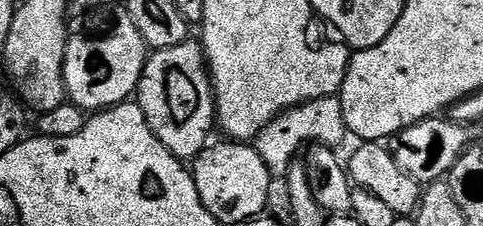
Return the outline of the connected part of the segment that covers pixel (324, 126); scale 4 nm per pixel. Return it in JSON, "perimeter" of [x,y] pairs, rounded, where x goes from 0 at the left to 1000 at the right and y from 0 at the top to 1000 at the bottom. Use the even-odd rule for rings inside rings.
{"perimeter":[[[700,429],[658,434],[646,451],[627,451],[602,487],[576,504],[557,553],[524,619],[528,668],[549,708],[563,779],[592,774],[605,717],[613,712],[619,659],[625,668],[638,637],[660,633],[687,655],[702,655],[723,611],[714,549],[714,496]]]}

